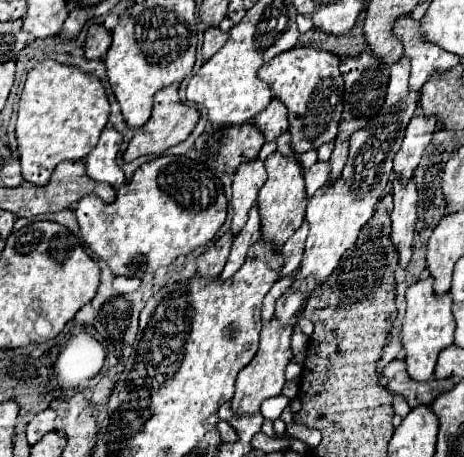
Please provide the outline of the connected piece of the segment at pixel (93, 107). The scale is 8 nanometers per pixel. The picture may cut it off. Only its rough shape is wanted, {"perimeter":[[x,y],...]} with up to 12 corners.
{"perimeter":[[28,73],[16,121],[24,181],[84,159],[108,123],[94,75]]}

